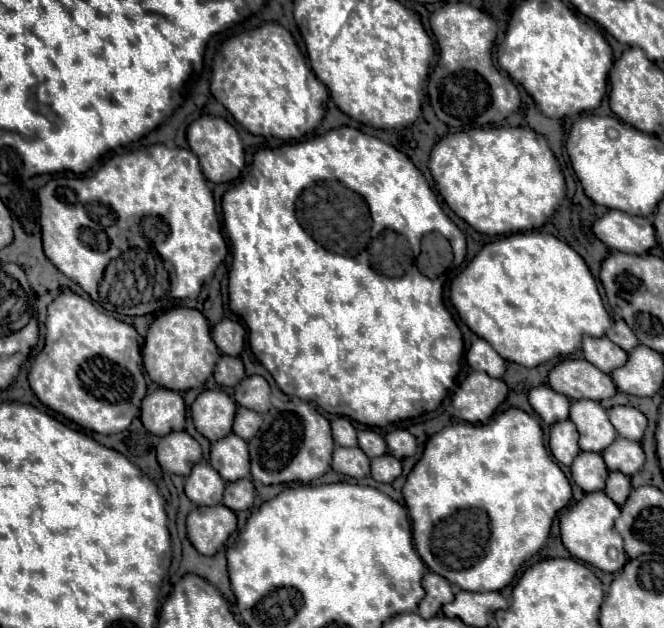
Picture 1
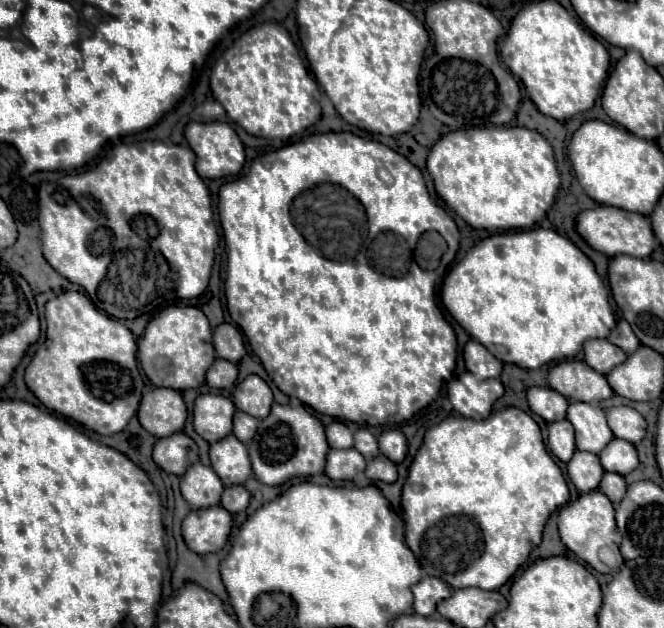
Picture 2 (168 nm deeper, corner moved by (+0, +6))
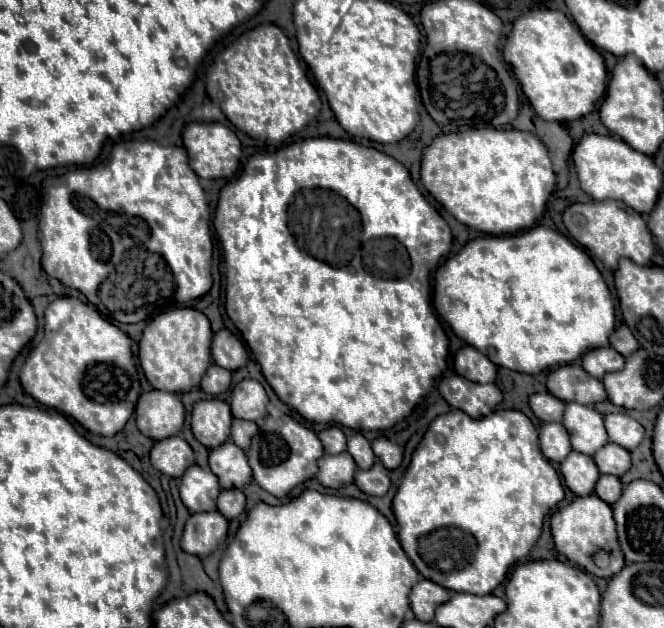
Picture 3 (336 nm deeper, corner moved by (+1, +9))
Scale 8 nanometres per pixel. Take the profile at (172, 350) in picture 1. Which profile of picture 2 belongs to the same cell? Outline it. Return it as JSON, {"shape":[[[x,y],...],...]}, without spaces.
{"shape":[[[169,306],[153,318],[139,340],[139,362],[147,378],[155,386],[173,390],[197,388],[205,382],[205,374],[215,360],[211,326],[207,316],[195,306]]]}

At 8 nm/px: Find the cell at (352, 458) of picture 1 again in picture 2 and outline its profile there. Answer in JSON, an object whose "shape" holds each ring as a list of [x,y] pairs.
{"shape":[[[355,448],[329,450],[327,454],[327,476],[333,480],[353,480],[357,472],[365,470],[365,458]]]}

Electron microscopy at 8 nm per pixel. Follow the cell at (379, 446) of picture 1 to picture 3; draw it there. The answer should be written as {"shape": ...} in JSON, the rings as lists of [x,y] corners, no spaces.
{"shape":[[[356,433],[356,435],[352,435],[348,439],[346,451],[352,455],[358,469],[370,469],[374,465],[374,461],[376,461],[374,455],[372,455],[372,447],[370,447],[368,439],[364,435],[360,435],[360,433]]]}

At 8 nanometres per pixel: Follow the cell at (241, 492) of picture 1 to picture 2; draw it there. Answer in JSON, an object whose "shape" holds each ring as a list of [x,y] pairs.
{"shape":[[[235,484],[223,490],[221,506],[225,506],[225,510],[229,510],[231,514],[237,514],[249,506],[249,500],[251,500],[251,494],[247,492],[247,488]]]}

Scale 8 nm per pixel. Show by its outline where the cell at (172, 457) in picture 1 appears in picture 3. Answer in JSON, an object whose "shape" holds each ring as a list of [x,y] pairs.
{"shape":[[[168,437],[158,441],[150,451],[152,467],[168,477],[182,477],[194,465],[194,451],[182,437]]]}

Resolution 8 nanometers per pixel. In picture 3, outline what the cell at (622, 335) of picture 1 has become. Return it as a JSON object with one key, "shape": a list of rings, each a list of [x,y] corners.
{"shape":[[[620,325],[620,329],[616,329],[612,333],[612,339],[610,339],[610,345],[624,357],[632,355],[636,349],[638,349],[638,341],[634,339],[634,335],[630,333],[630,329],[626,325]]]}

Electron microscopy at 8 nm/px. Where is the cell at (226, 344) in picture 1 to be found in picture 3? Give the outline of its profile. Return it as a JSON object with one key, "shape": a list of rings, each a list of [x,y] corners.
{"shape":[[[222,329],[222,331],[218,331],[214,335],[214,341],[212,341],[212,357],[214,357],[214,363],[216,365],[220,365],[220,367],[224,367],[228,371],[236,371],[236,369],[244,367],[246,361],[248,361],[246,347],[228,329]]]}

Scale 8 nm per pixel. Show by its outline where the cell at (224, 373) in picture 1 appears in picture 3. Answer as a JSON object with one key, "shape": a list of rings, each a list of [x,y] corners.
{"shape":[[[210,365],[200,387],[208,395],[220,395],[230,389],[230,383],[232,383],[232,373],[228,369],[222,369],[218,365]]]}

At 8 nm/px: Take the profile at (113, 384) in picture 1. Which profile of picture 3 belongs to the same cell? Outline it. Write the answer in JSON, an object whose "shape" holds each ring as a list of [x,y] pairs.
{"shape":[[[58,297],[48,305],[44,339],[24,361],[20,383],[36,401],[74,417],[96,435],[122,431],[140,397],[130,337],[114,323],[102,319],[90,303],[82,303],[76,297]]]}

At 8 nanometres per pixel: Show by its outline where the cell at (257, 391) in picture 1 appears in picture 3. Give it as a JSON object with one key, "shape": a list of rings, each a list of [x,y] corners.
{"shape":[[[244,379],[232,391],[230,407],[236,419],[258,421],[266,415],[266,405],[268,405],[268,395],[264,387],[254,379]]]}

